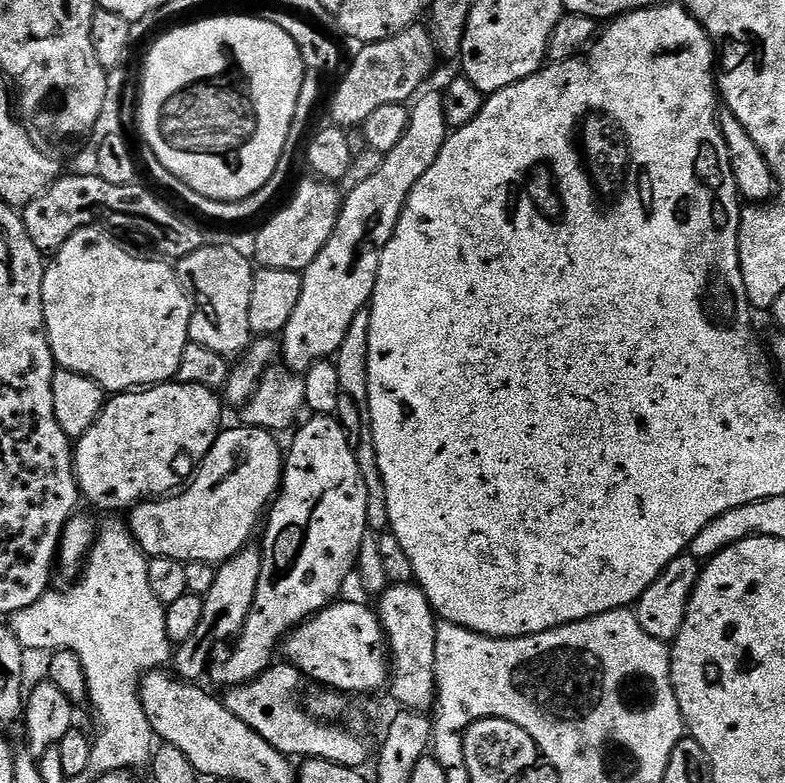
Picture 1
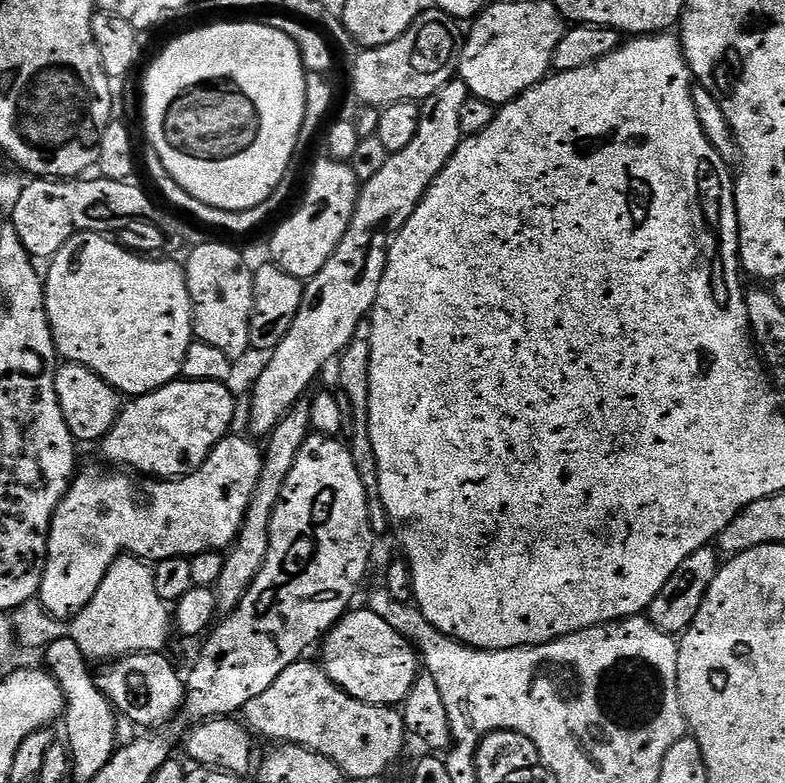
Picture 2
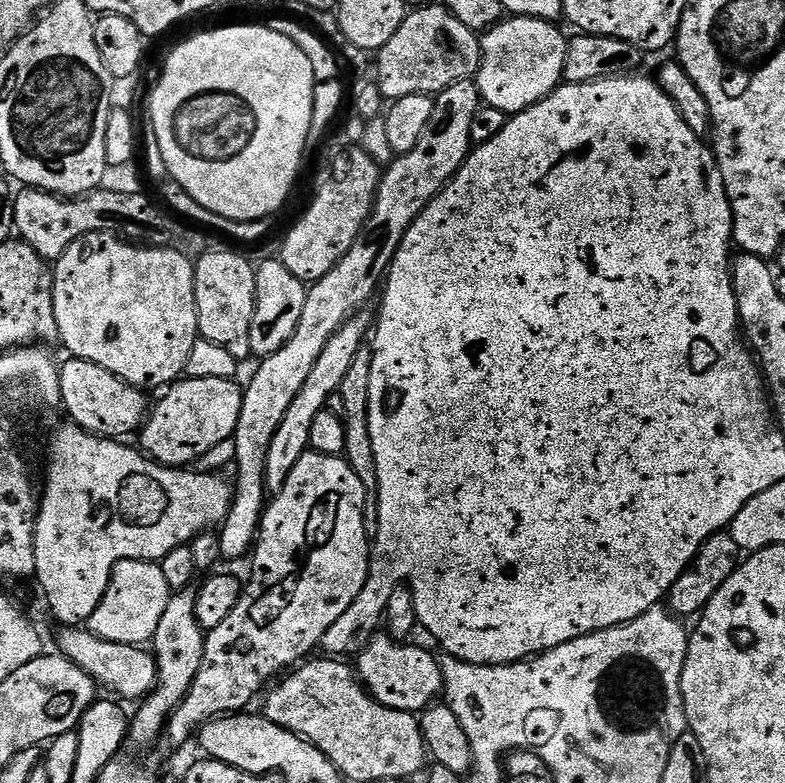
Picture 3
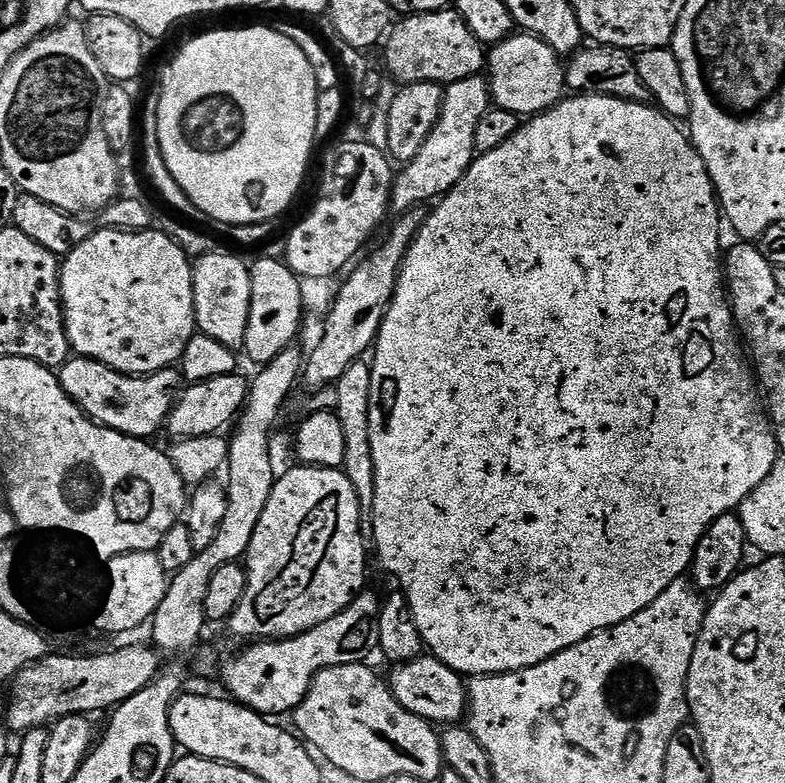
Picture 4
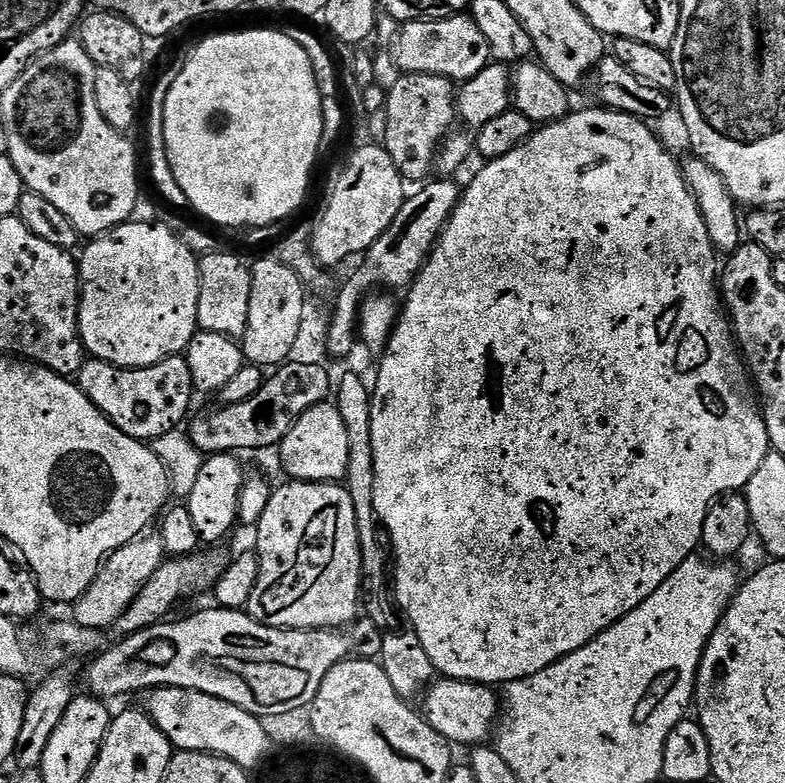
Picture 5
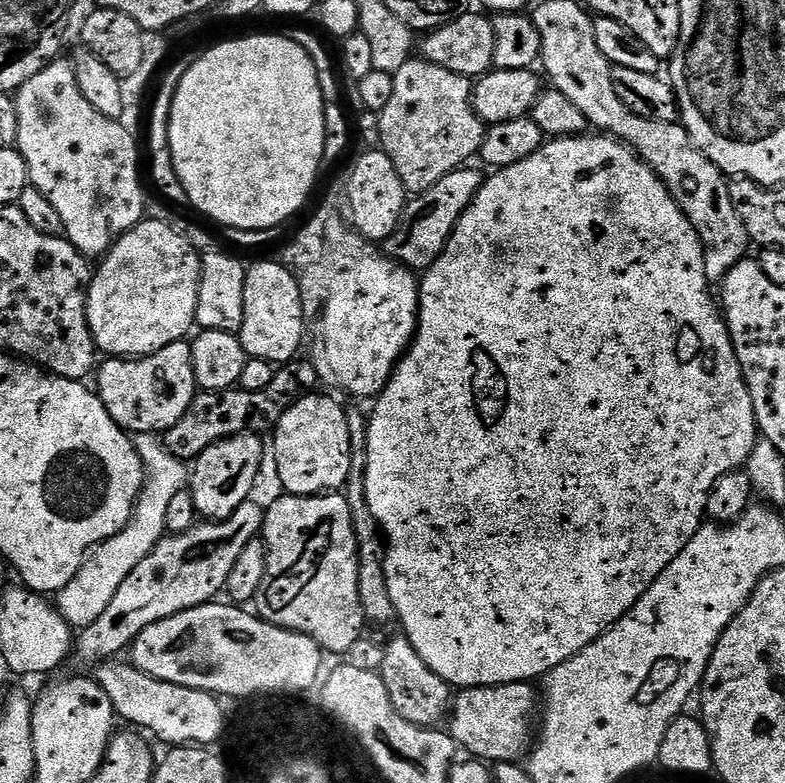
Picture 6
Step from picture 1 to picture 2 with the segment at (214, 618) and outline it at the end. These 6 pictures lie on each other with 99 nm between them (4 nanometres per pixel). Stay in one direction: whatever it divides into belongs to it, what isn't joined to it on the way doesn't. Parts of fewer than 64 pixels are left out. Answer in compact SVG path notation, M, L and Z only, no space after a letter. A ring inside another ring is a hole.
M300 402L287 416L282 417L280 425L267 437L268 448L266 444L262 452L264 465L262 466L262 474L258 478L258 486L250 498L250 506L246 510L244 521L240 523L238 534L226 549L222 578L214 588L217 613L227 614L235 610L242 602L246 590L250 590L254 578L258 578L258 574L266 562L268 527L272 521L276 503L282 494L282 486L286 486L286 478L290 478L294 458L298 458L298 450L302 450L302 442L308 435L310 435L308 404Z

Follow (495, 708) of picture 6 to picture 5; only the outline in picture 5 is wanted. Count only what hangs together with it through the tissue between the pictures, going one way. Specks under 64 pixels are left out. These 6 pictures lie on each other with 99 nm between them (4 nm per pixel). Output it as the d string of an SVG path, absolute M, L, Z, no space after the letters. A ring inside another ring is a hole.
M440 678L423 693L424 708L422 715L428 725L442 738L446 738L453 746L468 744L467 746L480 746L484 740L493 735L494 725L502 711L501 701L491 687L487 684L470 684L466 680L450 680Z

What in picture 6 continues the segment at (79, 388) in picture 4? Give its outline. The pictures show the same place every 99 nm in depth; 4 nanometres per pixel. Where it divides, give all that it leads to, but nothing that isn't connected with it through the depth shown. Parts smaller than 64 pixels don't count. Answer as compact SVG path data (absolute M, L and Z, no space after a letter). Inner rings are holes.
M187 339L174 342L162 350L149 356L139 358L108 358L99 365L100 388L98 395L100 401L106 406L110 418L129 434L150 432L163 434L174 427L188 412L189 406L198 395L196 379L194 378L194 358L192 346Z

